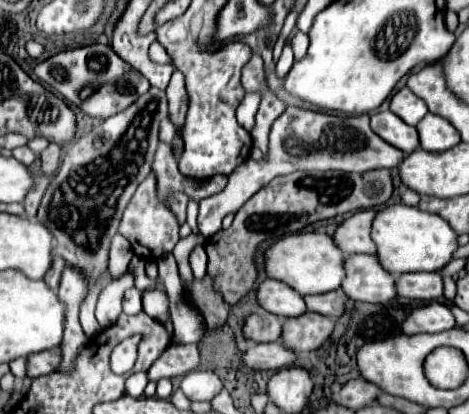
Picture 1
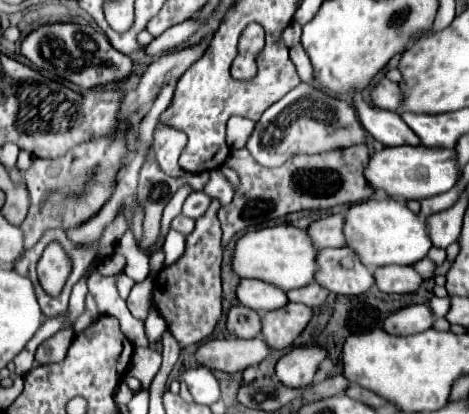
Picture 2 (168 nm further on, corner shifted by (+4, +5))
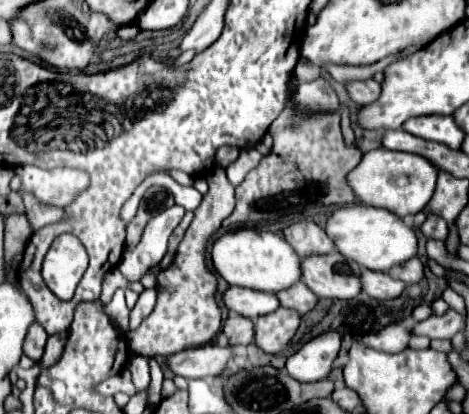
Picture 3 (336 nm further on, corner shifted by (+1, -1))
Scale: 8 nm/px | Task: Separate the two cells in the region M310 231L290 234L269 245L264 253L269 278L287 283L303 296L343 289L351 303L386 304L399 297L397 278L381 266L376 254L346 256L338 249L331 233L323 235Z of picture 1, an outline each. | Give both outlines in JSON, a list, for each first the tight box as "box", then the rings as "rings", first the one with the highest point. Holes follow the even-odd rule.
[{"box":[264,230,345,296],"rings":[[[311,230],[290,234],[269,245],[264,253],[269,278],[278,279],[293,287],[303,296],[328,293],[340,289],[345,280],[345,258],[333,241],[331,233],[309,233]]]},{"box":[340,254,398,304],"rings":[[[353,254],[345,258],[346,276],[340,289],[351,303],[386,304],[398,298],[397,278],[381,266],[376,254]]]}]

